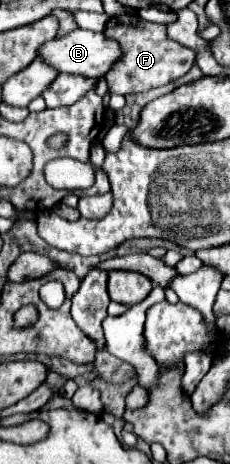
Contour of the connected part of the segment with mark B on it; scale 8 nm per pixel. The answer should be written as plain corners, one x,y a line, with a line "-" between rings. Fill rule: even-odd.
72,30
64,36
56,36
54,40
48,40
46,44
42,44
42,48
38,50
38,56
42,60
46,60
46,64
54,66
56,72
64,72
64,74
78,74
78,76
86,76
86,78
98,78
102,74
108,72
108,68
120,60
122,52
118,42
106,38
104,34
96,34
90,30

